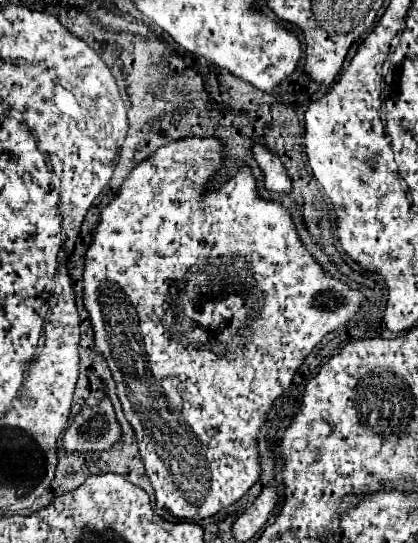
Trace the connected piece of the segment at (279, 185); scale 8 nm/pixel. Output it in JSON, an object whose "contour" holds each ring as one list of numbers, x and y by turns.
{"contour":[[254,143,252,145,252,157,264,173,264,185,266,185,268,191,290,193,292,179,288,177,288,173,286,173,286,169,284,169,276,151,268,149,262,143]]}

